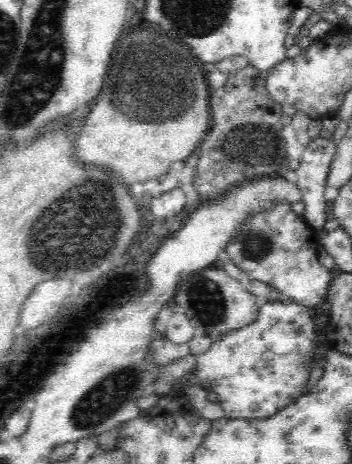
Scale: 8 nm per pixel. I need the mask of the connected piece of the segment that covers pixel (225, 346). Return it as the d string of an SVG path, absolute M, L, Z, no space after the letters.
M288 300L270 302L261 305L253 324L242 329L234 329L221 339L213 341L206 353L197 356L195 368L196 383L218 396L218 405L224 410L224 416L234 419L268 419L296 404L304 395L304 389L315 369L315 350L319 347L316 325L310 318L306 306Z

